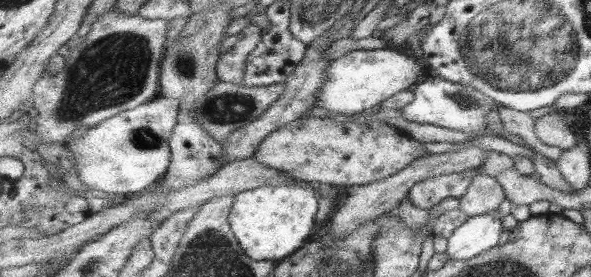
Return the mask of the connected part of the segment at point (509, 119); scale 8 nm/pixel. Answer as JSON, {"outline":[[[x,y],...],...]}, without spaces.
{"outline":[[[502,105],[497,106],[500,114],[500,120],[507,132],[521,137],[526,140],[532,149],[549,157],[552,161],[558,162],[564,151],[558,147],[553,147],[544,143],[536,133],[538,119],[533,119],[533,111],[517,111]]]}

